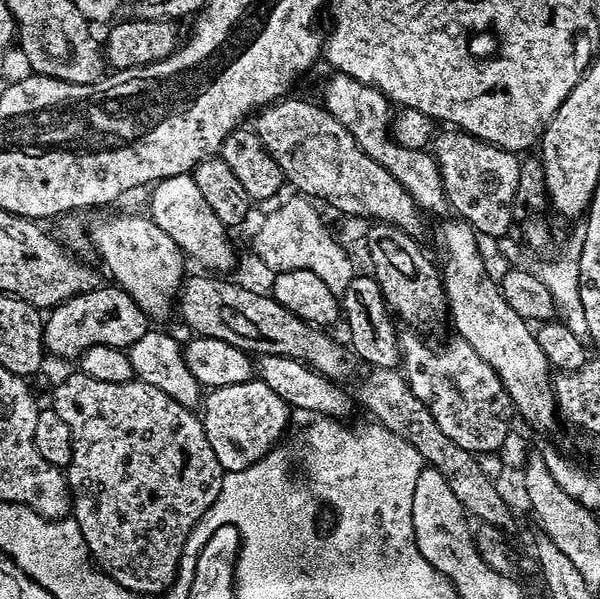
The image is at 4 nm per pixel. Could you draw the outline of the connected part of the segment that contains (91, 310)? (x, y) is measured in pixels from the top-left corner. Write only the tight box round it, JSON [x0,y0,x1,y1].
[44,286,142,357]

